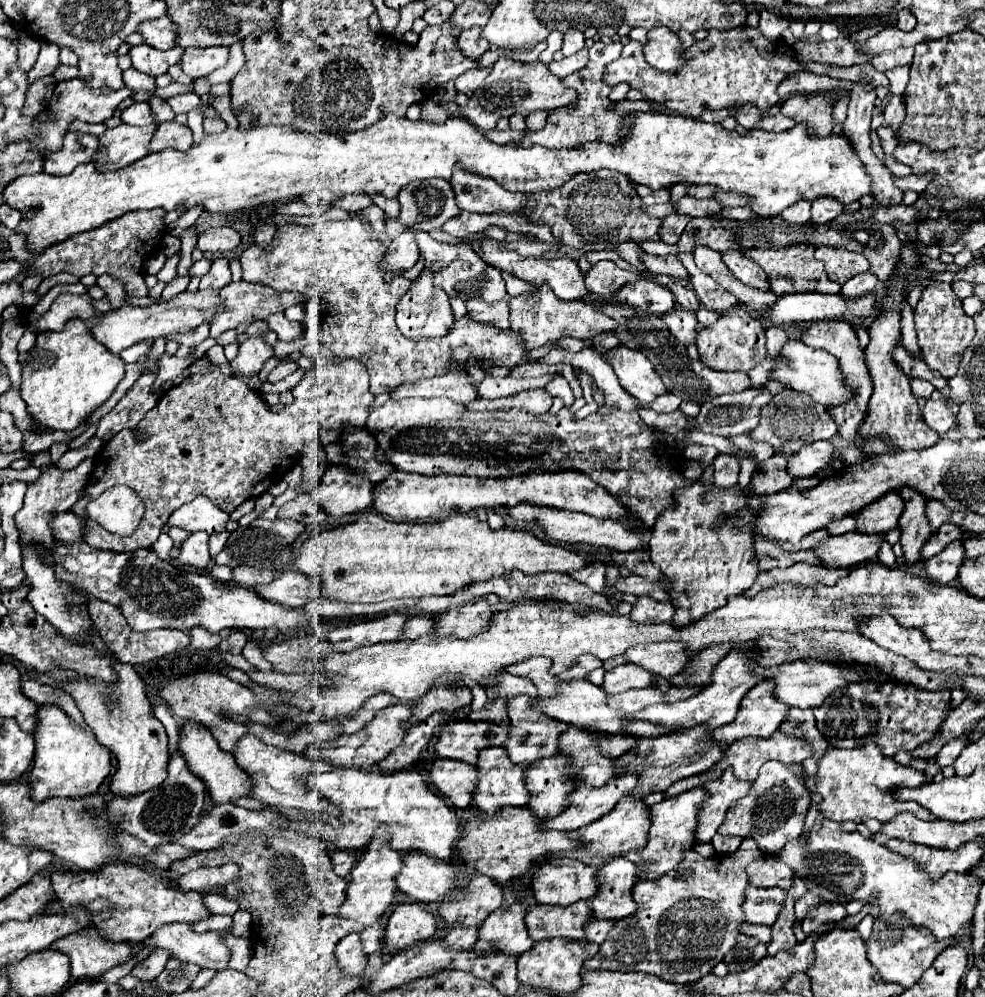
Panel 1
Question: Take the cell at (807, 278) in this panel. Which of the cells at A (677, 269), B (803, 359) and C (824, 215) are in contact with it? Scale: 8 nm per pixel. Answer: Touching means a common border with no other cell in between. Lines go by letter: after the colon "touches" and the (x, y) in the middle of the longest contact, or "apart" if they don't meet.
A: apart
B: apart
C: apart

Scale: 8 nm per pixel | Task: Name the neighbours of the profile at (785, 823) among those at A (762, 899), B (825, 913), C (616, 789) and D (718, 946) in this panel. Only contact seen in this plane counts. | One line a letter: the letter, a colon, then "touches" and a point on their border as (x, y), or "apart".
A: apart
B: apart
C: apart
D: touches (755, 843)

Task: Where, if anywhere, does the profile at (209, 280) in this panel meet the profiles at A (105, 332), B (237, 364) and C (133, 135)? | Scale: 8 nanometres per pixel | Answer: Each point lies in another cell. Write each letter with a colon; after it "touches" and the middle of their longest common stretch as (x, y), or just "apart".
A: touches (208, 288)
B: apart
C: apart

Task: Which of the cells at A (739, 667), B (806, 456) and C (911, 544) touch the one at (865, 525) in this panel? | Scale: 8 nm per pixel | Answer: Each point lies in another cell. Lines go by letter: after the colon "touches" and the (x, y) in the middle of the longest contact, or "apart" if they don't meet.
A: apart
B: apart
C: touches (903, 509)

